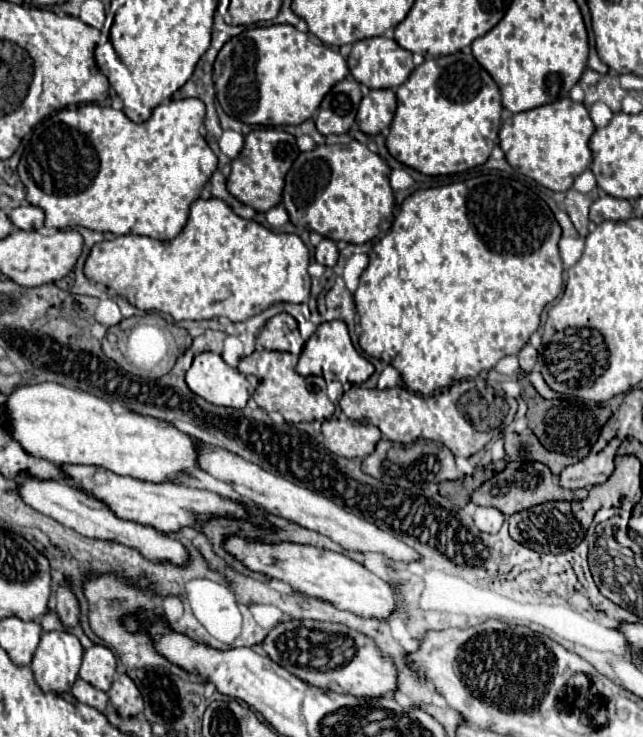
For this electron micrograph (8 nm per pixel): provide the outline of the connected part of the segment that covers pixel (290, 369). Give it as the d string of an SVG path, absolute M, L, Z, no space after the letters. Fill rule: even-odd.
M256 348L250 356L242 358L242 372L250 372L260 378L260 386L254 392L254 400L266 412L280 412L286 422L312 422L312 420L328 420L334 414L334 404L326 396L326 384L320 376L310 376L310 388L306 378L296 372L298 356L288 352L268 352L264 348Z

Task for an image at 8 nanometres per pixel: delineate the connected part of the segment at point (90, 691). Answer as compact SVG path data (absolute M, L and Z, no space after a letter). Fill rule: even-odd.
M76 680L74 682L74 686L72 686L72 690L70 690L80 702L84 702L84 704L88 704L88 706L92 706L92 708L96 708L96 710L104 710L104 706L106 706L106 700L108 700L108 696L102 692L102 690L96 690L94 686L90 686L88 682L84 682L84 680Z

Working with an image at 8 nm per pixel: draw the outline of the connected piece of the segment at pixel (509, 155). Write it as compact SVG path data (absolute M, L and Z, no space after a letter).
M562 98L552 104L544 104L526 112L518 112L504 120L500 128L500 148L506 160L520 174L536 180L538 184L564 192L572 186L574 178L582 174L592 162L588 140L594 132L594 122L584 104L570 98Z

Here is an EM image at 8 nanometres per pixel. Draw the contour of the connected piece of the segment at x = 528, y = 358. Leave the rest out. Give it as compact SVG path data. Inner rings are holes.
M526 344L520 352L518 352L518 362L520 362L520 368L528 374L534 364L536 364L536 348L532 348L530 344Z

